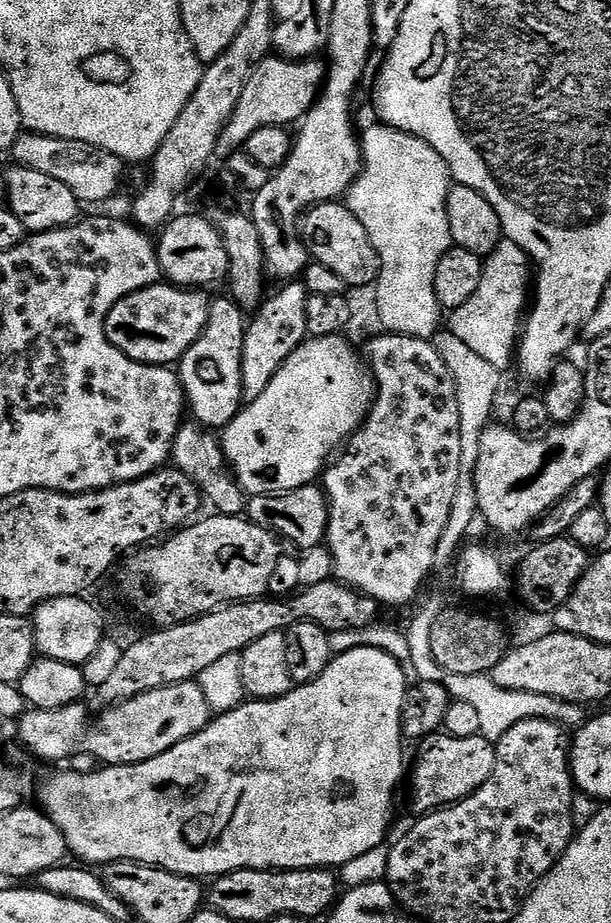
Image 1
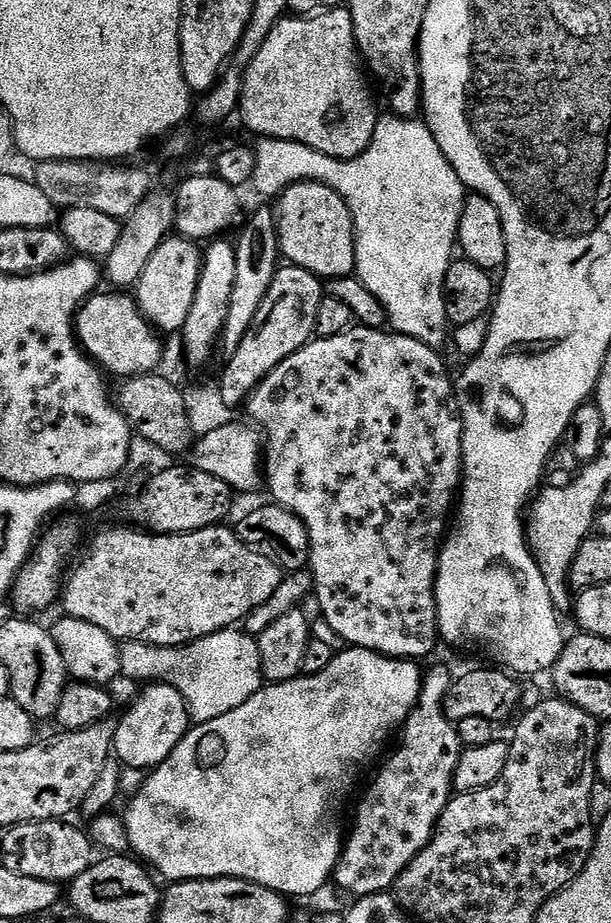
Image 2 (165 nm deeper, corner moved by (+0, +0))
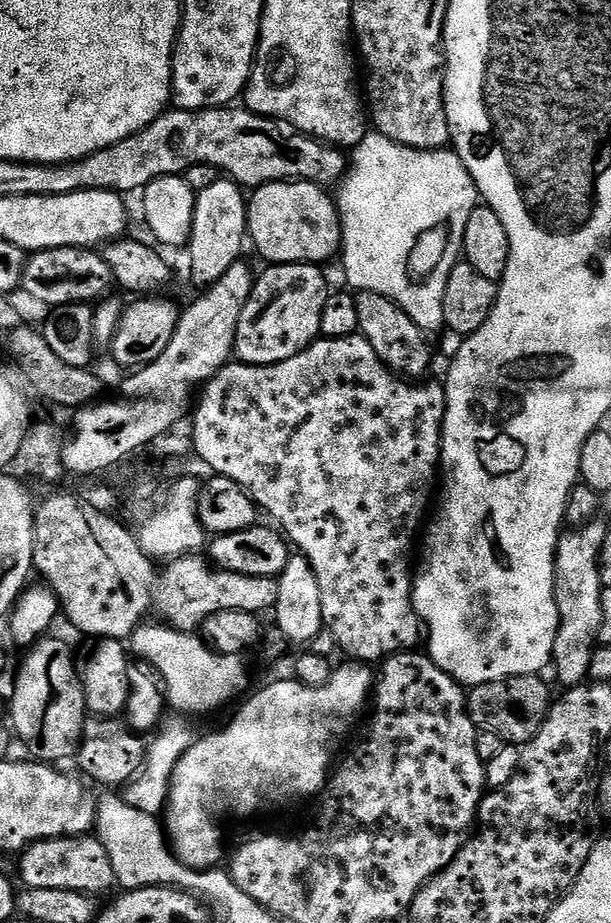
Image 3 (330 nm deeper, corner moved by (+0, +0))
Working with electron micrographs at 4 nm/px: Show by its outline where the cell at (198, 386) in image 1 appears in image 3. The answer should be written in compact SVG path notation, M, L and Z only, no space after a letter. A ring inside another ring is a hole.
M219 178L212 186L198 192L192 239L186 245L186 253L192 259L192 276L196 280L211 282L222 278L230 266L241 263L248 234L248 202L246 192L231 178Z

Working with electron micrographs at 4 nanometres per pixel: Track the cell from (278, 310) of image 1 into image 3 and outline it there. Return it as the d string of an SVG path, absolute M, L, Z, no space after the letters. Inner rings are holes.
M277 264L267 269L255 277L252 293L246 302L246 306L242 310L242 318L238 318L238 330L236 331L236 351L235 359L241 364L253 364L254 366L270 366L278 362L286 362L286 358L294 358L299 352L304 352L311 344L315 344L320 336L320 327L322 326L322 310L326 306L330 295L330 287L328 288L328 280L324 277L324 268L319 264Z

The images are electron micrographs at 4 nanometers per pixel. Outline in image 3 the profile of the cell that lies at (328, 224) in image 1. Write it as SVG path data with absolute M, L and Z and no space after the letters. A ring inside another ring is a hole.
M277 180L275 184L262 184L247 197L248 234L250 244L260 251L269 265L277 264L319 264L323 265L342 248L340 209L337 201L327 196L325 189L309 180Z

